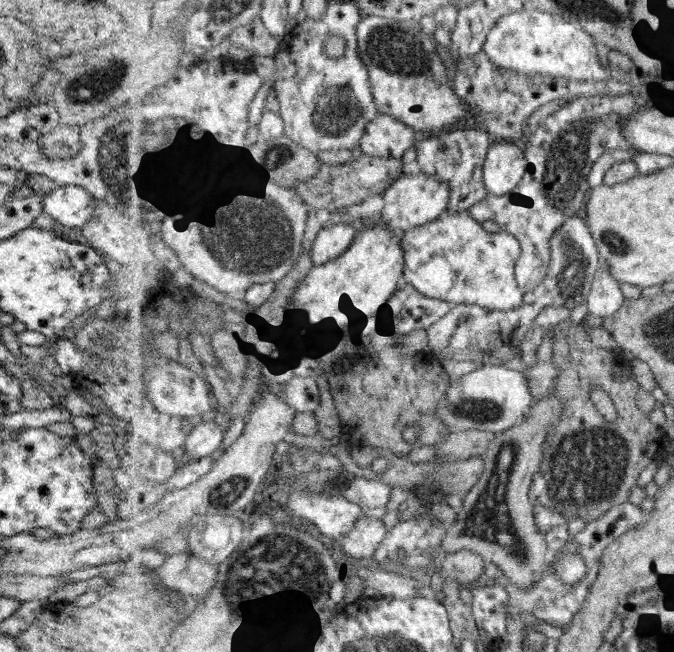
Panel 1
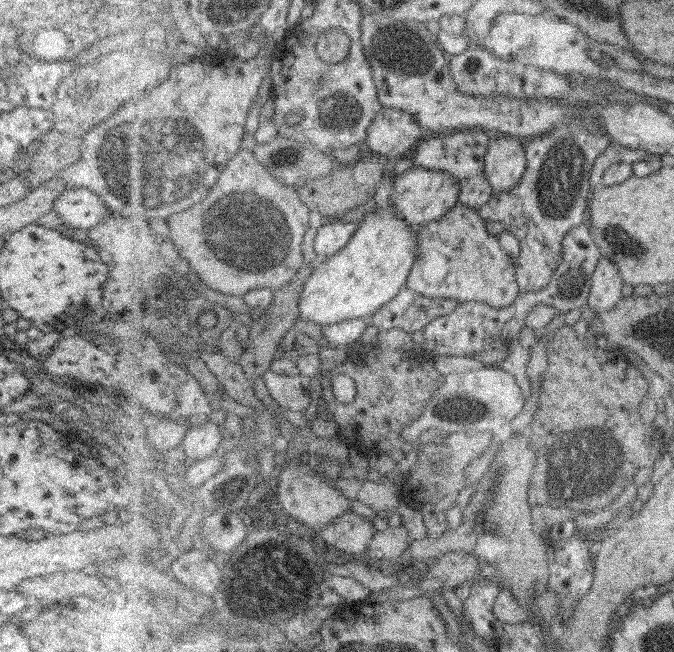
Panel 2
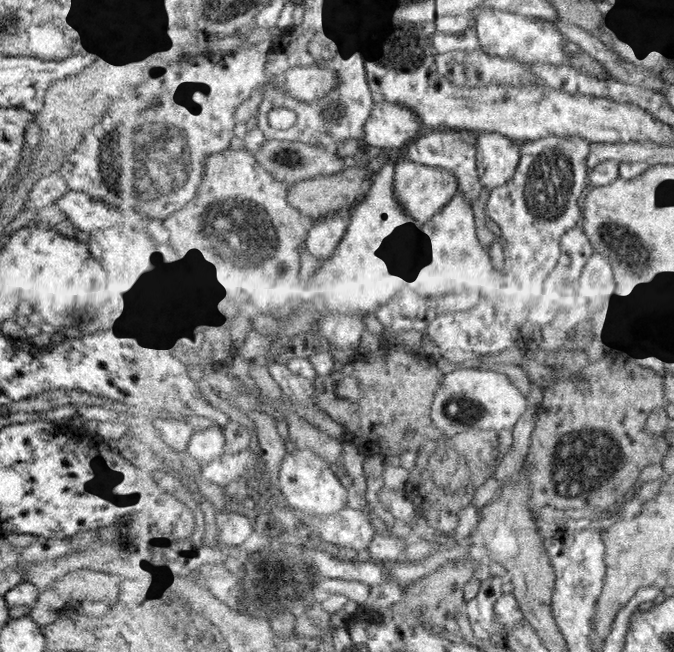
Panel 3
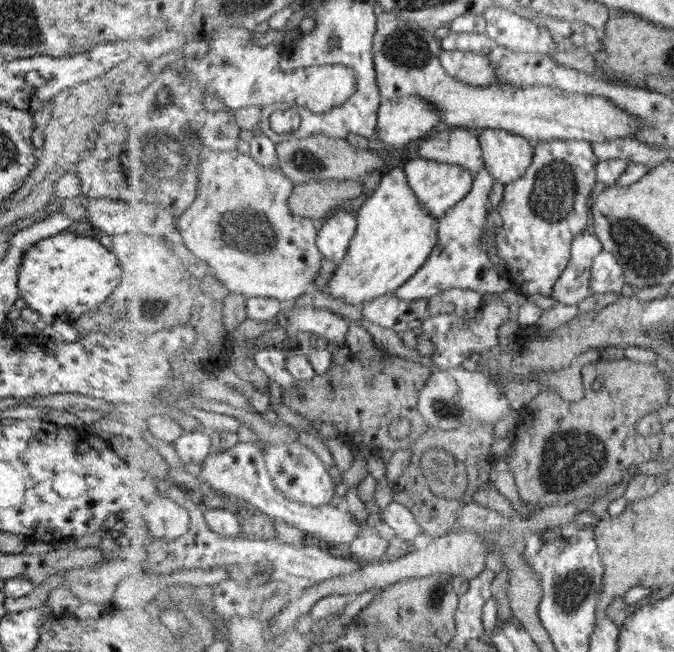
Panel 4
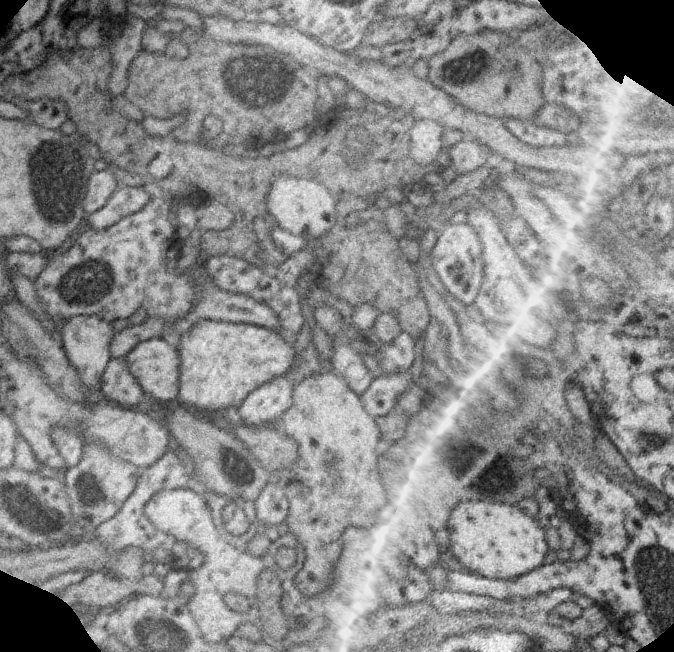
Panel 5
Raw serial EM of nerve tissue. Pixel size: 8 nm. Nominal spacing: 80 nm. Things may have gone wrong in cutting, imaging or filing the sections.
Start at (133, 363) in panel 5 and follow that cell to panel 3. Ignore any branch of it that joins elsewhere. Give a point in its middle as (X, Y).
(425, 190)

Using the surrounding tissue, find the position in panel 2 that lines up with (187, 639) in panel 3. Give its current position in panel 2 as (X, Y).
(179, 638)

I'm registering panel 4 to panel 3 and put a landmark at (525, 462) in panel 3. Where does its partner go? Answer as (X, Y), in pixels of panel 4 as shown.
(517, 461)

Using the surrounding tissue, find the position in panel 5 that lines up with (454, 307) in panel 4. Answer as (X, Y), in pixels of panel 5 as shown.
(235, 268)

